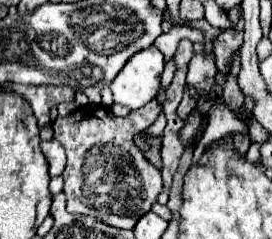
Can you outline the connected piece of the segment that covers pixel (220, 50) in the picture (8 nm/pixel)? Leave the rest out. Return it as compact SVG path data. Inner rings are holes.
M224 31L214 41L213 53L216 56L217 69L222 73L230 72L230 59L242 47L242 31Z

